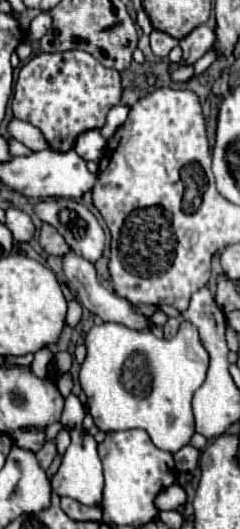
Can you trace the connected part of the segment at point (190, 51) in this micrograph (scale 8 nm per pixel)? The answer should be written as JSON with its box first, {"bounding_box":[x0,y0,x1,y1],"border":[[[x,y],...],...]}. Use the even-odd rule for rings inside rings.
{"bounding_box":[169,25,215,71],"border":[[[199,25],[195,31],[191,31],[181,39],[179,45],[183,49],[183,57],[179,63],[171,63],[169,71],[175,71],[181,65],[193,65],[195,61],[199,61],[213,47],[213,41],[215,41],[215,31],[207,25]]]}

